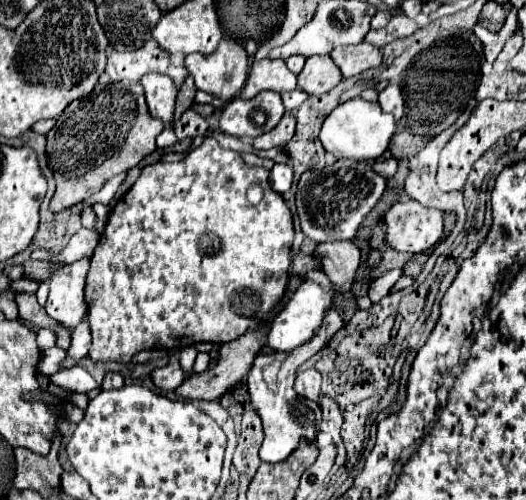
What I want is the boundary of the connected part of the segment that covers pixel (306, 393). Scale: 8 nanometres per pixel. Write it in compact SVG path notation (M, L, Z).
M305 370L297 374L295 392L309 400L319 400L321 394L321 374L317 370Z

